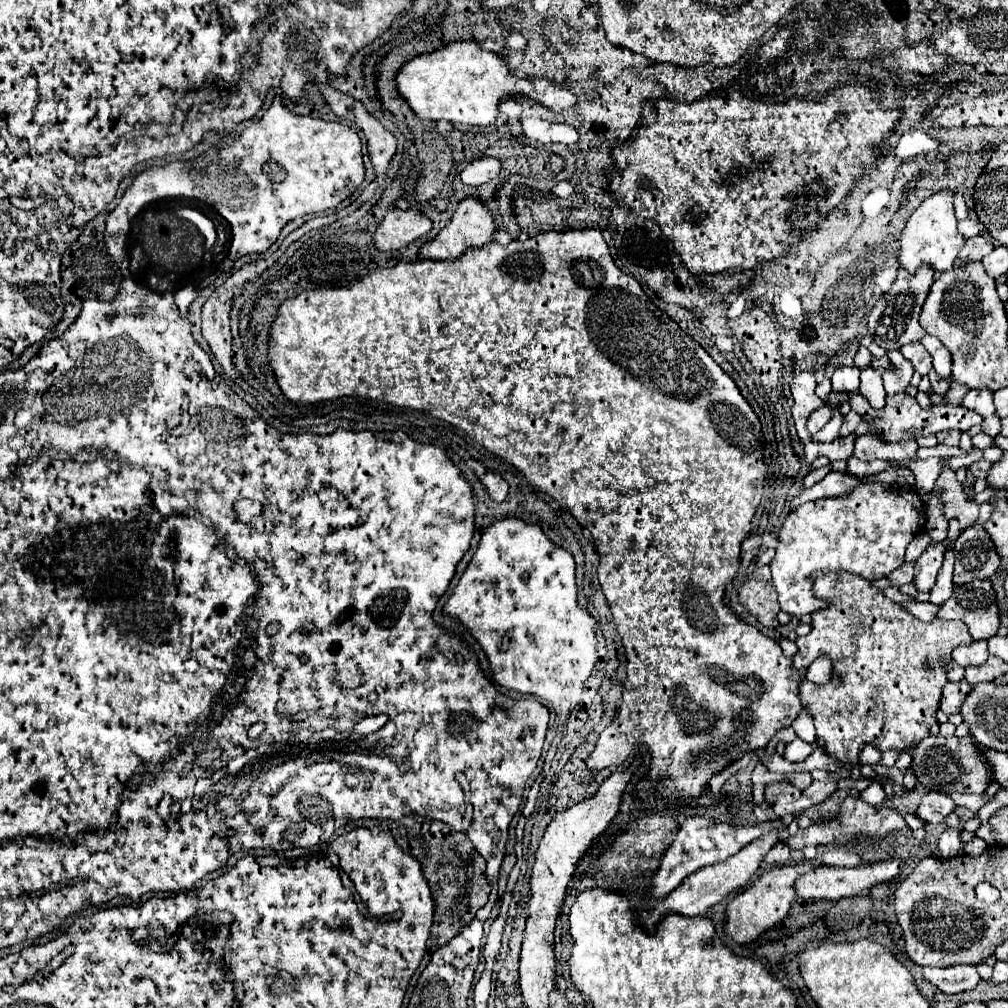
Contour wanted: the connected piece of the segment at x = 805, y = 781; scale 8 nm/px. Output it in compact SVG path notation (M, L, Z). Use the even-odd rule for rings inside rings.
M789 773L787 779L797 787L797 789L805 789L811 785L811 775L809 773Z

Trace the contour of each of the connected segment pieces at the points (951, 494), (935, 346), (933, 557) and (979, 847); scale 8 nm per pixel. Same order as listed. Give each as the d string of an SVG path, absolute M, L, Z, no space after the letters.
M943 467L931 495L937 495L939 501L945 505L945 519L959 519L961 529L967 529L979 515L979 507L965 499L961 483L955 479L955 471Z
M925 335L923 339L921 339L921 343L923 343L923 347L929 351L929 355L931 355L931 359L933 359L933 369L935 369L935 373L941 377L941 379L945 379L945 381L953 381L951 379L951 353L945 349L945 345L937 339L937 337L933 337L933 335Z
M933 543L927 547L927 551L919 557L919 561L915 563L915 577L913 577L913 585L917 587L917 591L921 593L931 593L933 585L935 585L935 577L937 571L941 569L943 563L943 545L941 543Z
M977 837L965 845L965 853L971 855L971 857L979 857L985 849L987 849L987 843L981 841L981 839L977 839Z

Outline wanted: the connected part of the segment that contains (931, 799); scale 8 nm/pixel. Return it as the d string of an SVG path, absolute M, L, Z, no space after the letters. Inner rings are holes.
M929 791L923 795L923 801L917 809L917 817L925 823L943 823L945 817L955 809L955 803L945 793Z

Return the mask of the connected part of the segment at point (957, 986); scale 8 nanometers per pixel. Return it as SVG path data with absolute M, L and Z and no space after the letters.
M973 965L925 967L923 975L931 985L935 985L941 993L947 993L947 995L971 991L981 981L981 977Z

